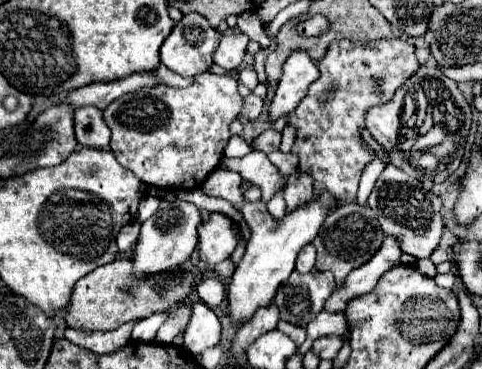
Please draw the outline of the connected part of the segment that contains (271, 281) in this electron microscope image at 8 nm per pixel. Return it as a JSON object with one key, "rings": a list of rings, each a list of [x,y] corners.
{"rings":[[[215,169],[211,171],[211,175],[203,181],[201,191],[205,195],[213,195],[213,197],[223,197],[227,199],[231,205],[235,205],[245,223],[251,229],[251,239],[247,243],[247,251],[241,259],[241,263],[237,265],[229,289],[227,289],[227,299],[229,299],[229,315],[235,323],[245,323],[251,313],[255,313],[257,307],[263,307],[267,303],[271,303],[271,299],[275,297],[277,287],[291,275],[291,271],[295,269],[295,259],[299,255],[299,251],[311,243],[317,235],[317,231],[321,229],[325,217],[329,215],[329,211],[333,211],[337,207],[335,197],[329,191],[321,191],[319,195],[313,195],[311,201],[299,205],[297,209],[285,213],[281,219],[275,219],[265,203],[249,203],[245,201],[243,193],[237,187],[237,179],[241,179],[239,173],[235,171],[227,171],[227,169]]]}

